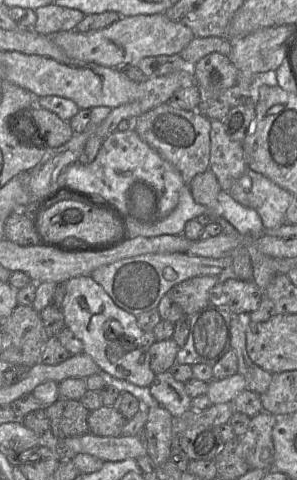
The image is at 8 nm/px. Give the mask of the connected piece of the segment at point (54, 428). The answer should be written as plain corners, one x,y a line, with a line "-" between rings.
59,398
44,408
49,420
49,435
52,438
65,439
88,433
90,411
79,400

